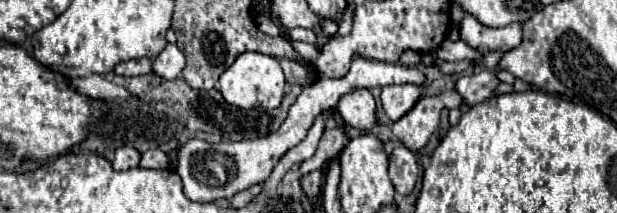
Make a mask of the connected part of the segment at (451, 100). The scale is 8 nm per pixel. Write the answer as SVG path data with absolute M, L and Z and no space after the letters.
M446 91L440 95L424 95L412 111L408 111L400 121L394 123L392 133L408 147L410 151L420 151L426 147L430 135L438 129L440 111L442 107L448 109L462 109L464 101L458 91Z

